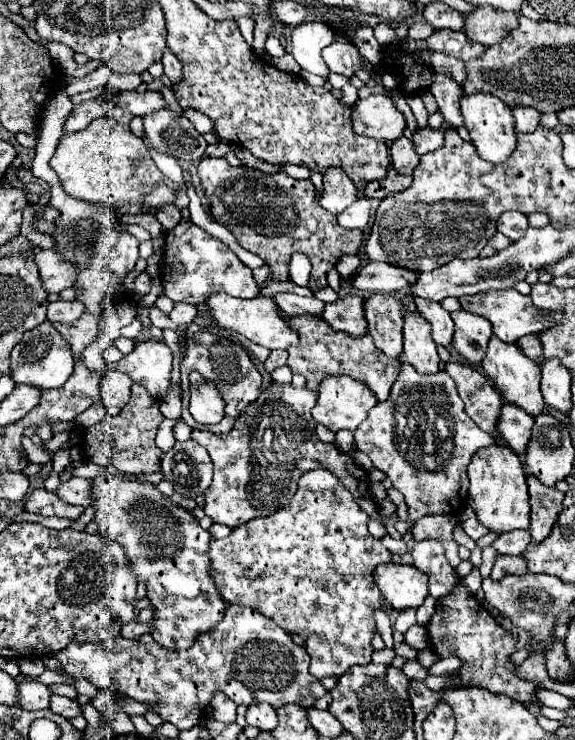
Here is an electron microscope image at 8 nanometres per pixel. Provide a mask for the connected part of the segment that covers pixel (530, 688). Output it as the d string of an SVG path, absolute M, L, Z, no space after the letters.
M458 583L446 597L438 601L436 613L424 627L428 631L432 649L438 657L454 655L464 663L458 671L454 671L454 681L446 683L442 691L476 685L486 687L498 695L500 693L508 695L518 703L532 703L540 707L540 701L536 699L536 691L540 689L540 685L518 677L516 675L518 665L514 665L514 661L510 659L512 653L516 651L514 635L496 623L496 619L478 603L474 593L464 583Z

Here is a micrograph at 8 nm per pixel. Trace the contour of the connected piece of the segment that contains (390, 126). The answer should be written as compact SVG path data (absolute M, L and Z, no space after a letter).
M368 95L352 105L352 129L360 135L392 143L404 135L406 119L386 95Z

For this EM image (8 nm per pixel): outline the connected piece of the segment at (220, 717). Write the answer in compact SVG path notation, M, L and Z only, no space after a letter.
M216 693L212 697L212 701L210 701L210 713L212 713L212 717L216 721L222 721L222 723L236 721L236 709L238 709L238 705L232 699L224 697L224 693Z

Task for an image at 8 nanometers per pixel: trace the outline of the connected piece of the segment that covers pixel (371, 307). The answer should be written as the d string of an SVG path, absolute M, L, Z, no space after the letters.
M374 293L364 301L368 335L386 356L398 359L403 351L404 303L392 293Z

